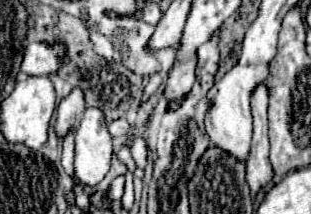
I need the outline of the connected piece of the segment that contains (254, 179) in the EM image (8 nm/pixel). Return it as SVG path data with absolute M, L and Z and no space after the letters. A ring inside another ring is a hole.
M257 84L251 96L251 114L253 114L253 144L247 160L247 184L251 196L273 180L273 166L269 162L269 140L267 140L267 88Z

